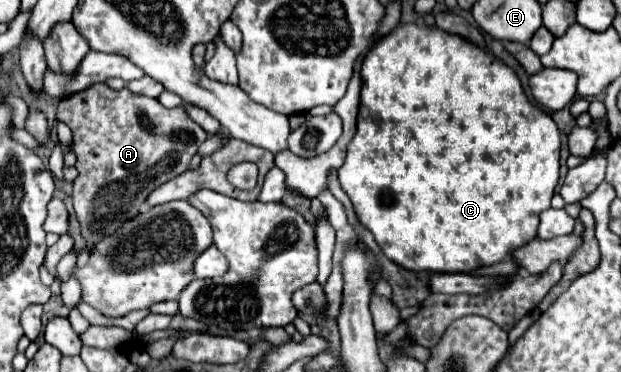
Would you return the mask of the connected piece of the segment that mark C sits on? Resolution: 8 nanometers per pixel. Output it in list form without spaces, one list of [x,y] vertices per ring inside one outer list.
[[[414,22],[398,24],[392,32],[380,36],[364,54],[362,68],[362,94],[360,94],[360,110],[358,110],[358,130],[348,144],[348,156],[344,166],[338,170],[338,180],[342,190],[350,196],[354,204],[354,212],[358,220],[368,228],[376,242],[380,244],[386,258],[408,270],[426,270],[426,272],[464,272],[482,266],[490,266],[494,262],[502,262],[510,258],[512,250],[520,248],[536,238],[538,216],[540,212],[550,208],[550,200],[555,194],[560,170],[560,132],[550,114],[542,112],[526,98],[516,72],[500,62],[496,56],[476,46],[468,38],[458,34],[450,34],[436,26],[418,26]]]

